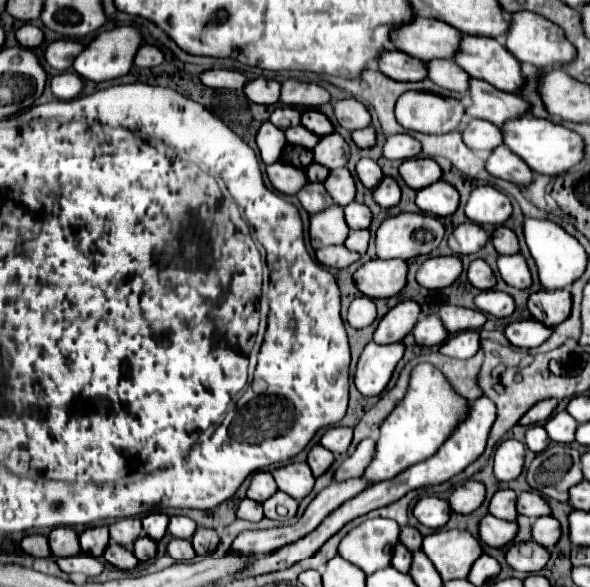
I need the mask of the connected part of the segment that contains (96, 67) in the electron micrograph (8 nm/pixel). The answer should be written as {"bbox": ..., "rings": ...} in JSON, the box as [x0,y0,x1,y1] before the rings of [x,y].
{"bbox":[73,26,141,82],"rings":[[[121,26],[101,32],[73,62],[73,70],[87,80],[105,82],[127,74],[133,66],[133,56],[141,46],[137,28]]]}

